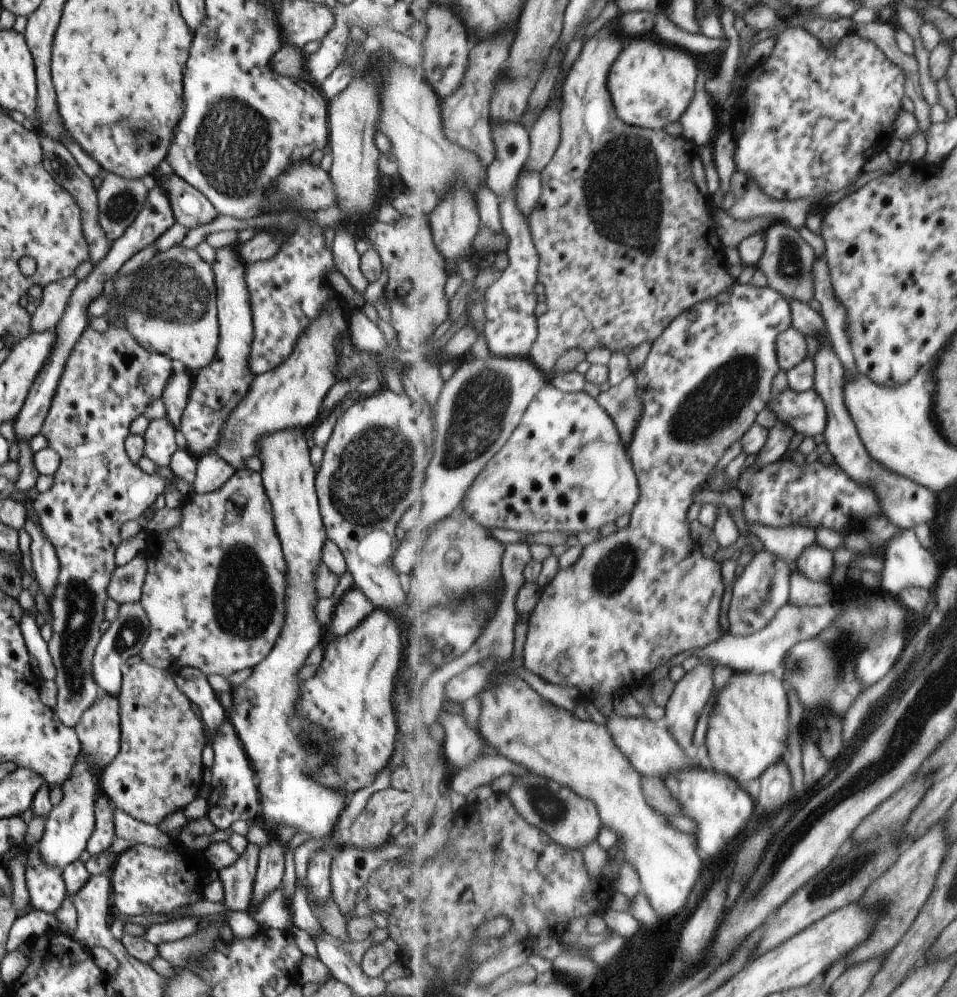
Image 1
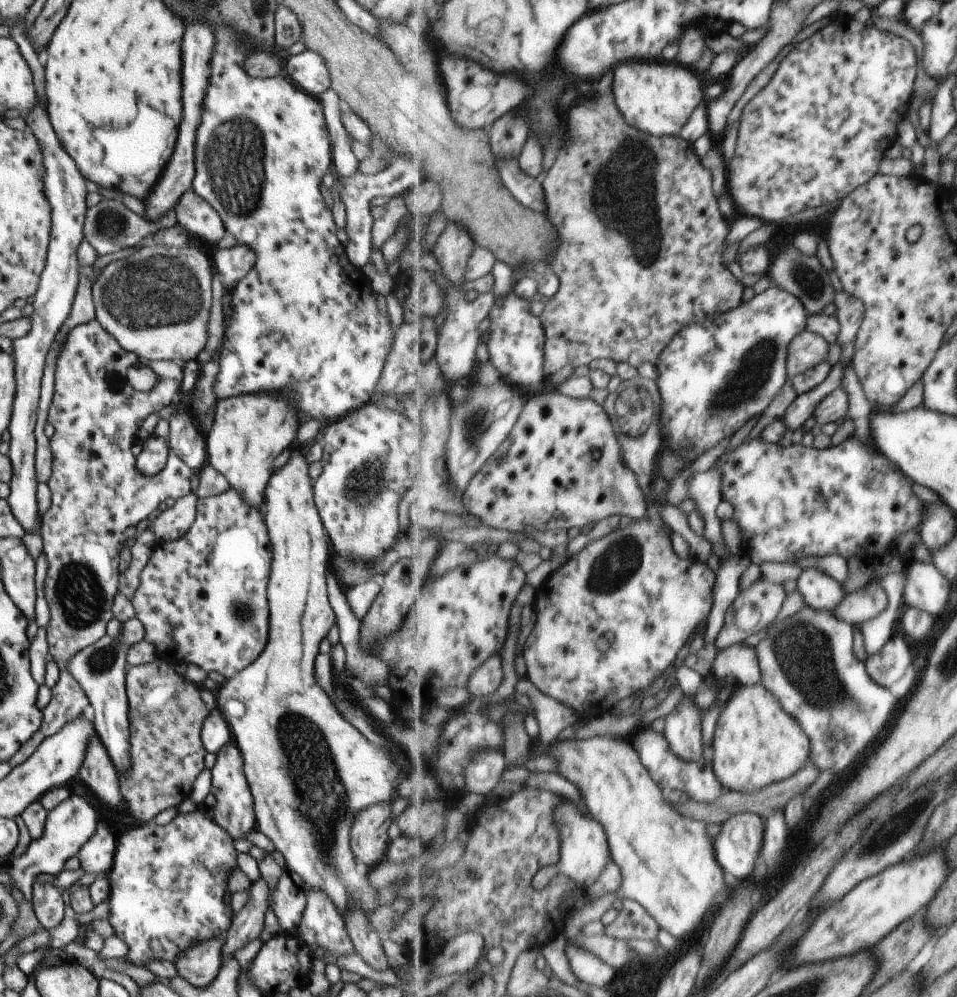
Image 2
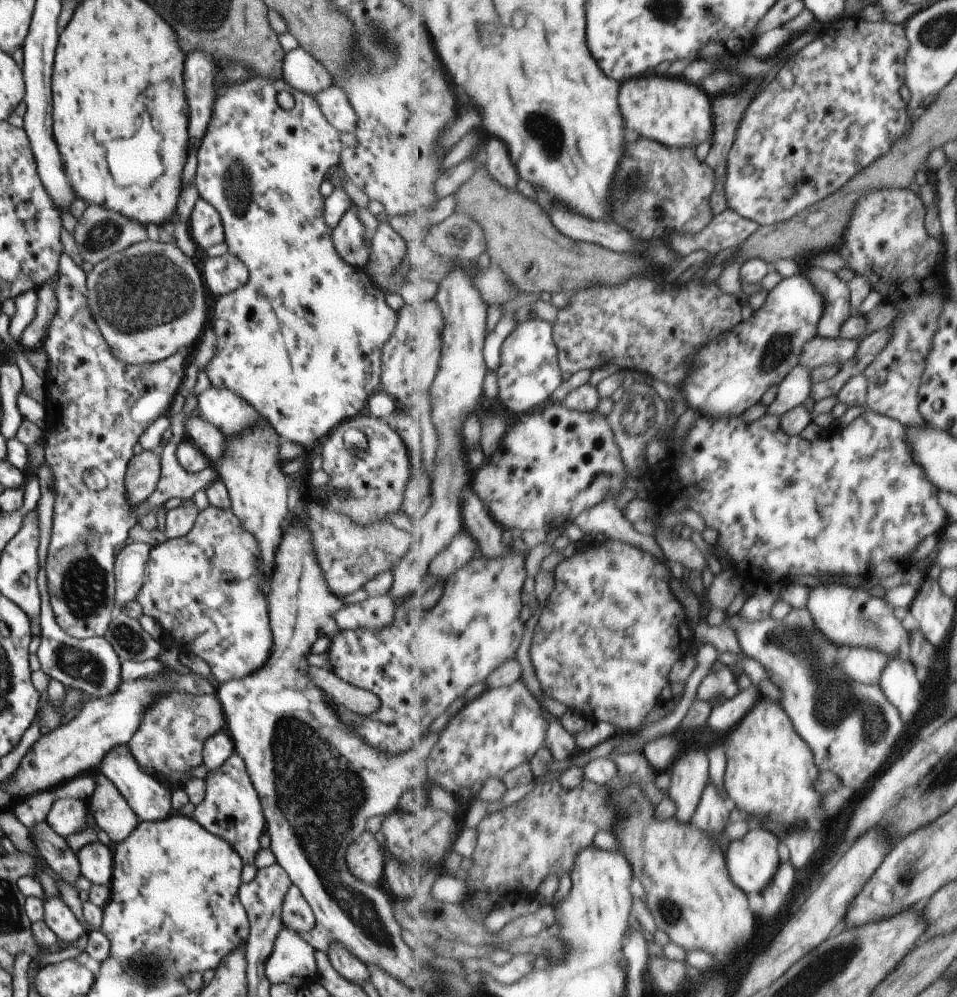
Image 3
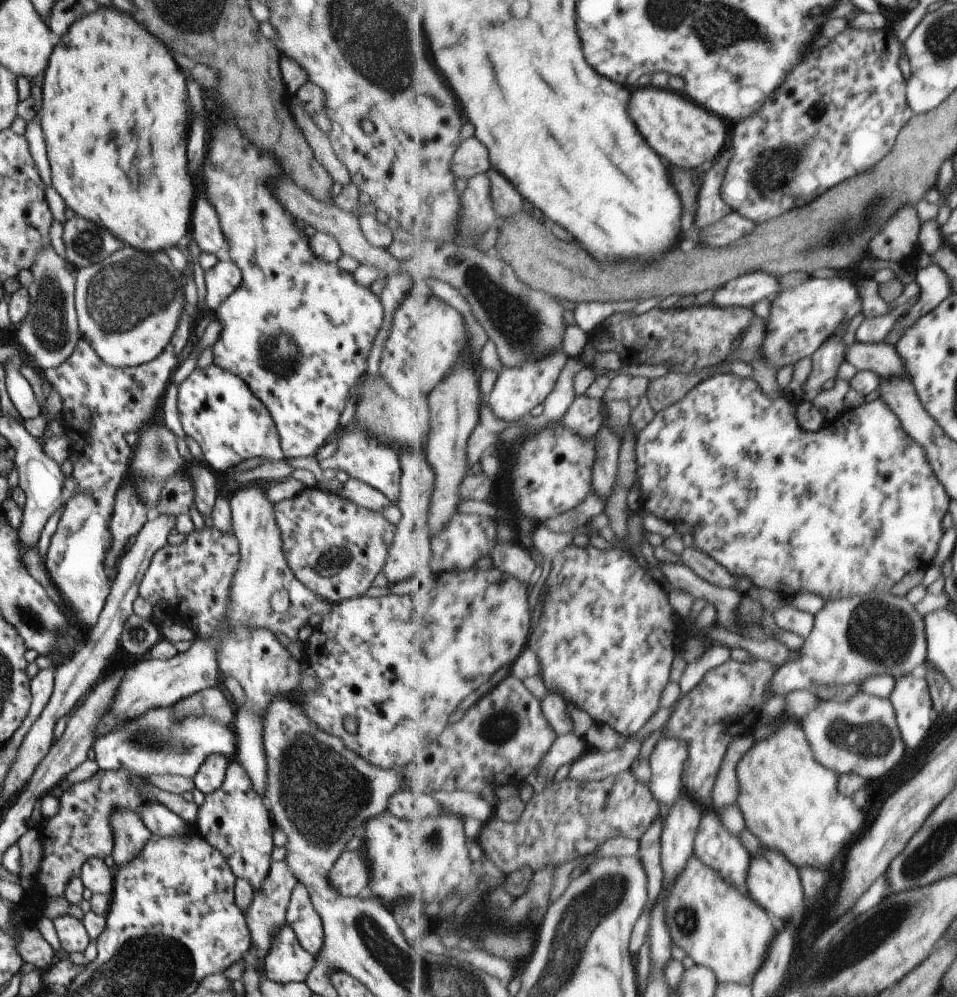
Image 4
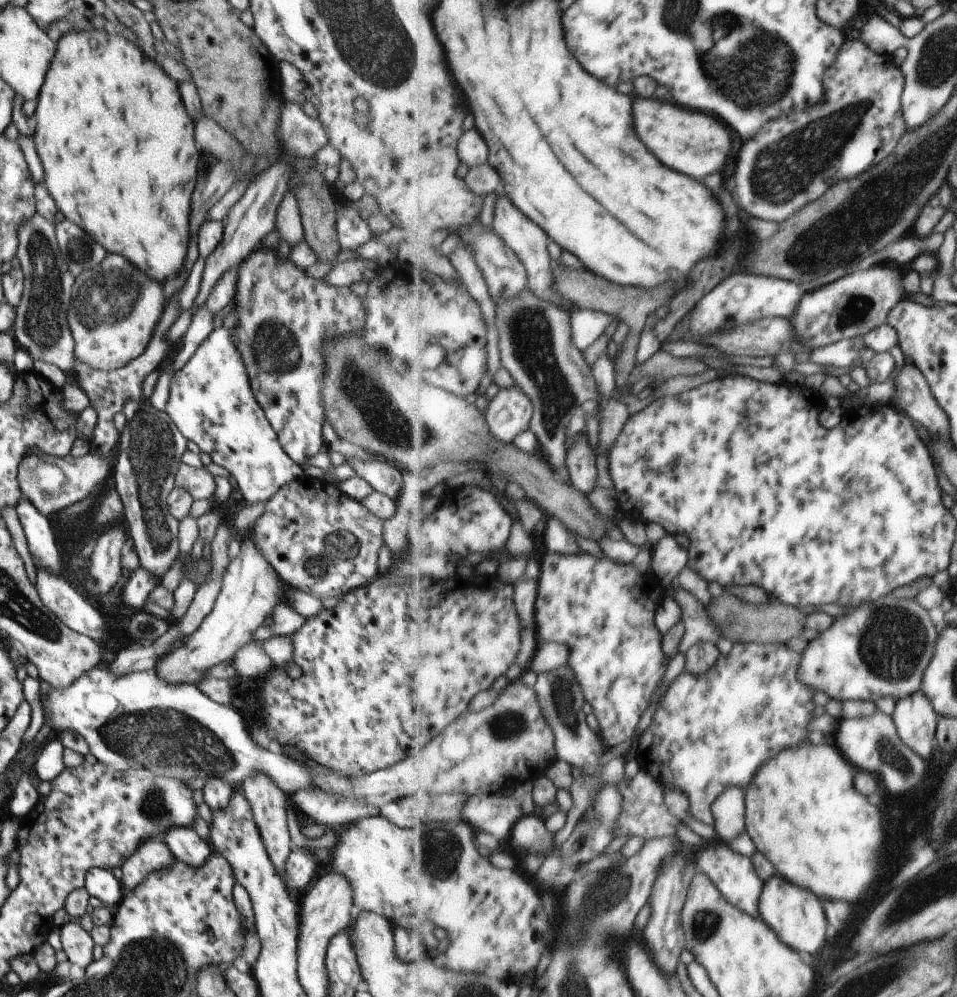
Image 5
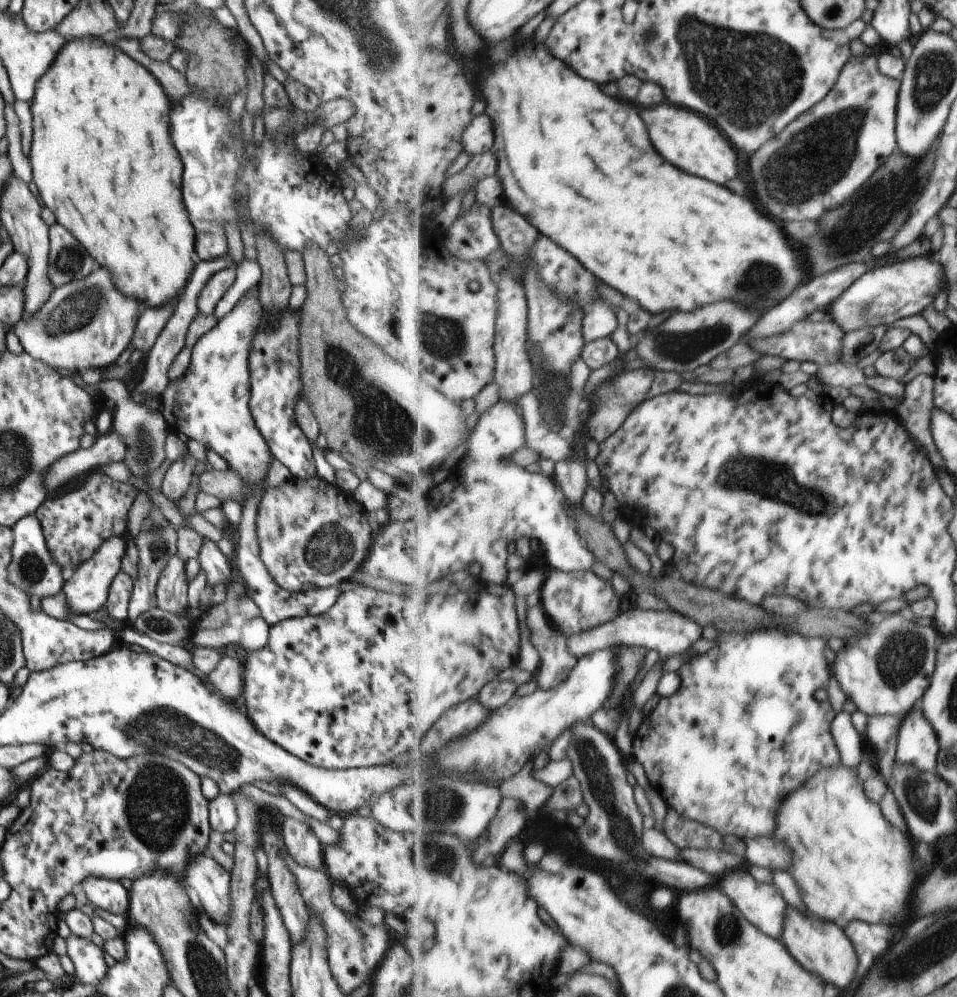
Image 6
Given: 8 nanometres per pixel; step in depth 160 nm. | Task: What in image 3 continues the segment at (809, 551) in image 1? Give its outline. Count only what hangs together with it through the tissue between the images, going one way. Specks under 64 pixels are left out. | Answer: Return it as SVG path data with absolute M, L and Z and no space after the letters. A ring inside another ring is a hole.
M845 584L816 586L812 588L806 607L820 632L845 651L851 647L866 646L881 649L890 659L909 655L912 630L905 630L900 620L895 618L892 604L889 606L883 598L871 596L863 588L851 588Z

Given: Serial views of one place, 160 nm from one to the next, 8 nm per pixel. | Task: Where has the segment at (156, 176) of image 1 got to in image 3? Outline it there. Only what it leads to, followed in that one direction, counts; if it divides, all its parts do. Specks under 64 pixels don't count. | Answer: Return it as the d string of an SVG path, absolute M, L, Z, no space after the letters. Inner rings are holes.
M197 196L188 218L188 233L199 248L209 248L224 240L220 216L213 205Z

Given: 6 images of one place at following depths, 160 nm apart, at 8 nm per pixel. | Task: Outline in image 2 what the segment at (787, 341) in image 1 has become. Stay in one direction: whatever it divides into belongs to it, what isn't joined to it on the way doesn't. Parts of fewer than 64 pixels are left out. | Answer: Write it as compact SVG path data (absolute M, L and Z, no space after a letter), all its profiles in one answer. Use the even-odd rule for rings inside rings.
M805 329L800 335L793 337L792 344L788 348L789 378L814 369L827 360L827 354L829 354L827 339Z

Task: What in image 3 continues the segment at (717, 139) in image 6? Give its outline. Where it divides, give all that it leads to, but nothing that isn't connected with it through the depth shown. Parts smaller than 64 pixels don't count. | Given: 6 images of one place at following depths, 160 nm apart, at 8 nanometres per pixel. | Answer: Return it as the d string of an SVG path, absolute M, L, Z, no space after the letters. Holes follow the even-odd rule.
M645 76L623 82L621 110L625 114L625 122L629 122L629 142L649 138L673 148L681 148L697 146L705 140L711 141L714 135L715 118L709 94L681 78Z

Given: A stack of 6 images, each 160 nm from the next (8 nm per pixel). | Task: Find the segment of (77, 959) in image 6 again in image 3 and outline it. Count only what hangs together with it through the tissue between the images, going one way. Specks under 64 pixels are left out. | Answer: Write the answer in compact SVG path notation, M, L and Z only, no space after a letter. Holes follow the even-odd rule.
M57 895L41 898L43 906L42 921L55 934L61 945L75 943L83 933L79 922Z

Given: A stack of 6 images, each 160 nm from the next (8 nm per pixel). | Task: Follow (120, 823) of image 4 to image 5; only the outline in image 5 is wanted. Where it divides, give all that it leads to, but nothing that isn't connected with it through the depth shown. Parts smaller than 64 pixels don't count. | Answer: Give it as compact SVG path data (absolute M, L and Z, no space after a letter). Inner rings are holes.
M155 837L145 839L140 845L137 845L132 855L121 861L119 881L124 893L135 889L149 873L164 869L164 866L172 863L172 858L173 856L163 841Z

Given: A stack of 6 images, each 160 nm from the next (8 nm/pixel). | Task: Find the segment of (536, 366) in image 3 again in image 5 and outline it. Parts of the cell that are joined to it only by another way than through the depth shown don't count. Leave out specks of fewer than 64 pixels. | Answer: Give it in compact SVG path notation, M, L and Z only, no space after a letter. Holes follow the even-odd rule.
M521 387L499 388L486 412L491 432L499 439L512 443L520 432L529 430L534 415L531 397Z

